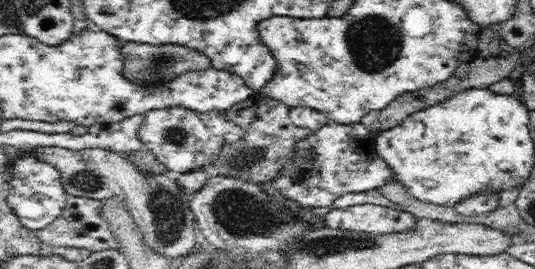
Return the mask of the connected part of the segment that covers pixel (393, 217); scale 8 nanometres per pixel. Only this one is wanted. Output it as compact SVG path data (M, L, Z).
M376 204L333 208L325 218L328 228L372 234L410 230L416 224L415 216L411 213L396 208L376 206Z

